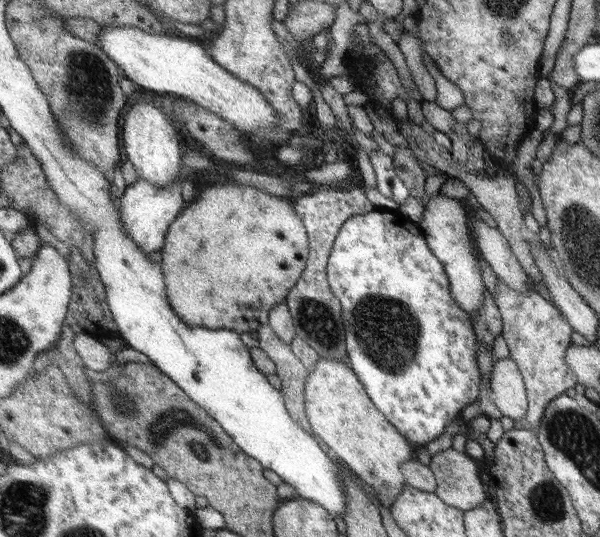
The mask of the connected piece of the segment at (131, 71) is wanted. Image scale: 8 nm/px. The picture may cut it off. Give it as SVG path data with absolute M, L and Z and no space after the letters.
M102 25L98 39L99 46L108 52L108 56L112 56L112 60L122 68L124 76L134 84L146 90L162 94L170 92L173 96L188 99L197 106L218 114L240 131L266 133L270 139L276 139L278 146L288 146L292 135L289 133L286 136L278 136L280 114L272 108L264 94L252 84L238 80L232 72L216 64L196 40L155 35L126 25Z

